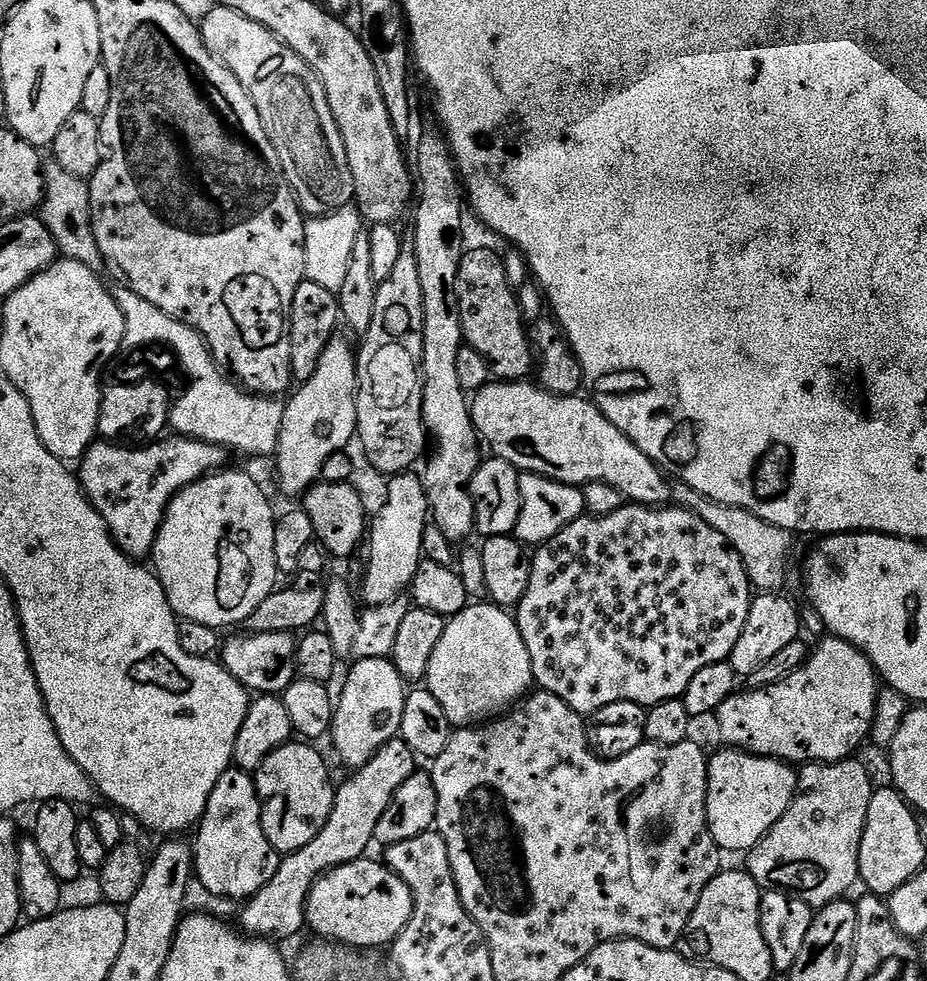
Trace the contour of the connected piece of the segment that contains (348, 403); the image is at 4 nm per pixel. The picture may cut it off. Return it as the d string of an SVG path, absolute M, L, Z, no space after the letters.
M337 334L332 337L326 350L322 350L322 358L318 358L318 370L314 370L311 378L303 381L284 404L282 434L278 438L274 463L280 475L280 488L288 496L303 497L321 479L326 460L335 452L345 451L349 447L347 444L351 440L353 443L357 435L357 353L342 336Z

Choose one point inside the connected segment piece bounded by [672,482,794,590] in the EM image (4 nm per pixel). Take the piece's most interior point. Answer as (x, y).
(764, 548)

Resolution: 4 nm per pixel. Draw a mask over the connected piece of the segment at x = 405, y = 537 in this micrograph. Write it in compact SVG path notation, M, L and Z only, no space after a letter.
M401 474L387 481L388 493L384 496L384 505L377 516L370 520L370 531L366 536L366 552L368 548L368 569L364 572L364 604L369 608L382 606L383 603L393 602L399 596L405 595L414 582L414 574L418 574L418 566L424 559L422 550L422 534L430 523L430 509L423 479L416 474Z

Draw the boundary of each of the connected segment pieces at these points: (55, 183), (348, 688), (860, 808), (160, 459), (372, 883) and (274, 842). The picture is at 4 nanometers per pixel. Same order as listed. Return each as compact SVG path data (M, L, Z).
M49 163L44 168L44 198L38 209L38 216L43 220L46 230L50 230L61 257L82 262L93 270L104 268L104 259L98 250L92 229L88 181L74 178L74 174L66 174L62 166Z
M362 659L351 666L333 711L330 738L334 740L341 760L350 768L357 768L368 762L386 742L399 735L408 690L406 681L398 674L391 659Z
M856 758L838 760L835 764L809 762L799 769L798 791L792 805L778 818L767 836L747 853L746 871L769 892L786 892L804 900L814 910L825 908L830 902L847 897L860 878L860 847L866 826L866 810L870 810L870 798L874 783L868 772Z
M179 434L157 439L147 446L93 442L78 461L78 479L120 549L133 558L148 558L171 500L196 480L221 471L228 456L229 449Z
M361 858L354 862L346 862L337 868L319 876L308 895L306 909L306 924L309 929L316 931L317 937L325 940L337 940L339 944L348 944L351 948L365 950L380 950L391 945L393 940L402 934L406 922L410 922L410 914L414 910L414 898L410 894L410 886L394 874L387 863Z
M285 742L281 748L270 753L254 773L260 795L262 830L270 846L281 854L302 850L302 846L314 839L314 834L326 826L326 818L330 818L336 797L328 764L312 749L315 747L308 742L292 743Z

